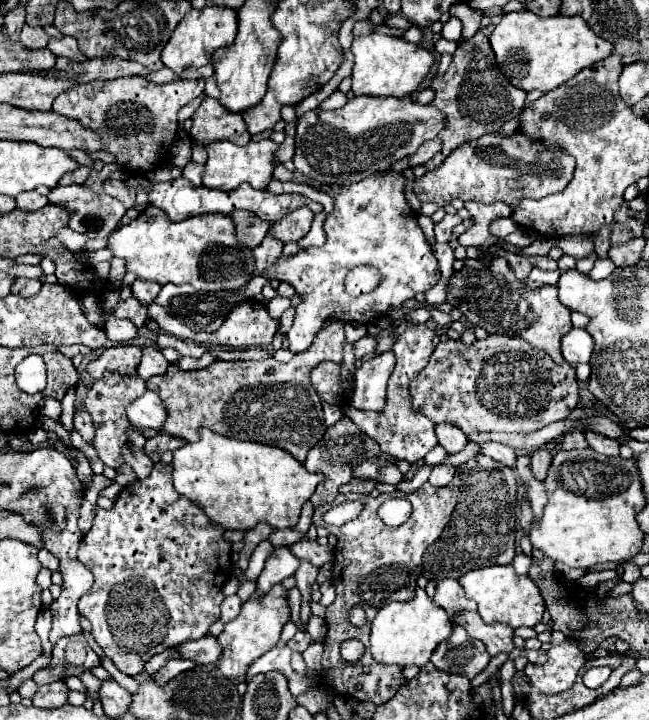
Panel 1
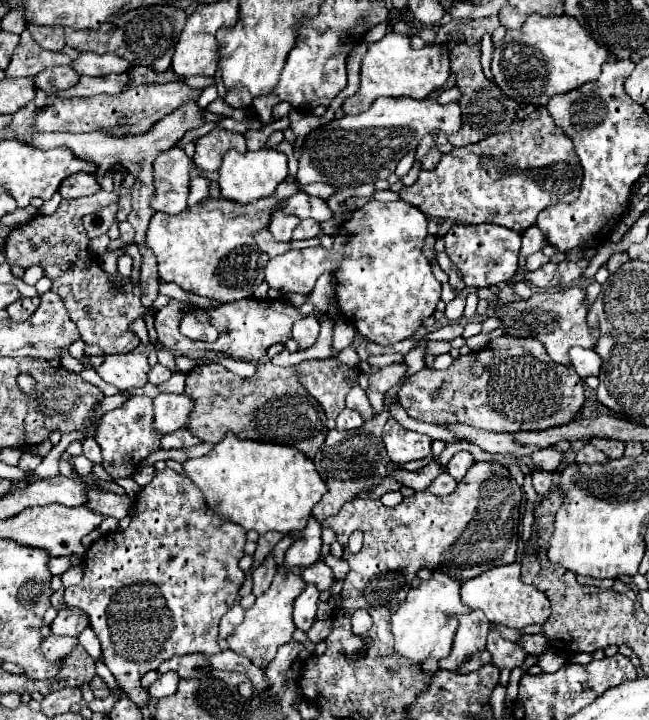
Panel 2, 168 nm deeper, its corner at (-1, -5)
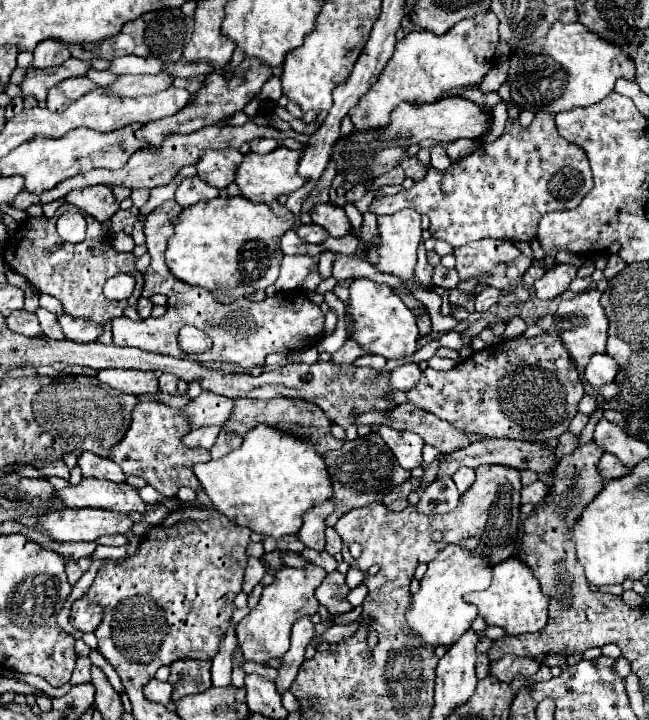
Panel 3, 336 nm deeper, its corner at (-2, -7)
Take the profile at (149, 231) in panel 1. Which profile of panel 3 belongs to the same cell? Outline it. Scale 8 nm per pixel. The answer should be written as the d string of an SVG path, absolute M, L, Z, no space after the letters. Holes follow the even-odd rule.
M217 197L211 201L201 201L179 215L175 223L175 235L167 243L167 253L165 253L167 267L179 281L205 287L221 303L231 303L257 289L267 289L277 281L283 259L279 241L285 235L285 231L293 229L293 225L295 225L293 213L279 201L271 205L251 203L245 197L229 197L229 199Z

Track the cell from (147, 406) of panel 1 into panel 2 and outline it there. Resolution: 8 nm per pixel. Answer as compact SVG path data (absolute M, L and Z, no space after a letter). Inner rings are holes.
M160 393L154 397L154 429L160 433L170 433L186 427L186 417L192 409L190 397Z

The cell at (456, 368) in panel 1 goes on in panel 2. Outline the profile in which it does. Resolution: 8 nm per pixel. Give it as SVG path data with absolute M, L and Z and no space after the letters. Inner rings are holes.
M496 337L484 349L460 355L444 371L424 367L406 377L398 401L416 421L466 423L486 431L540 431L574 421L584 403L584 381L572 365L554 363L540 341Z

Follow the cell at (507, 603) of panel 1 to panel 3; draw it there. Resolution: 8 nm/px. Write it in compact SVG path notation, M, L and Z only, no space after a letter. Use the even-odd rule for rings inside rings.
M511 557L493 567L491 587L485 591L475 591L465 595L467 603L473 603L479 609L479 615L487 625L495 625L507 631L507 635L523 635L541 631L547 623L547 603L549 599L541 593L539 581L533 577L531 569L519 559Z

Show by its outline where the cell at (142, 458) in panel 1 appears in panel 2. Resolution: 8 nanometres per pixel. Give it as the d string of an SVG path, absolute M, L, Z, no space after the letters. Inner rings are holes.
M140 467L140 469L132 475L132 479L134 479L140 487L144 487L144 485L148 485L148 483L152 481L154 473L156 473L156 469L154 469L154 467Z

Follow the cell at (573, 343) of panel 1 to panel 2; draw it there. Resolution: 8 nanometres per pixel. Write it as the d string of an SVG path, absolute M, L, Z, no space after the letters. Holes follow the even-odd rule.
M572 347L572 349L570 349L570 361L572 361L572 367L576 369L576 373L578 373L582 379L600 373L602 361L600 361L600 357L598 357L592 349Z

